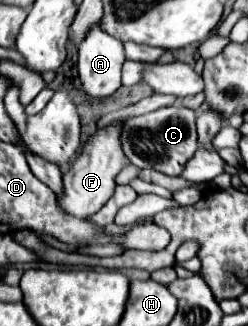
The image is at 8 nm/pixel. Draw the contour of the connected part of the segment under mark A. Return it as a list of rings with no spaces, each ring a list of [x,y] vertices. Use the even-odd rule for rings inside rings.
[[[99,22],[89,28],[79,48],[79,80],[91,98],[107,98],[121,86],[121,66],[125,62],[123,44],[101,32]]]

